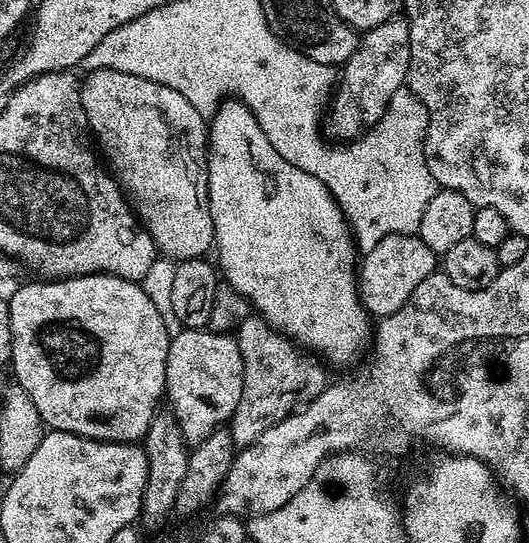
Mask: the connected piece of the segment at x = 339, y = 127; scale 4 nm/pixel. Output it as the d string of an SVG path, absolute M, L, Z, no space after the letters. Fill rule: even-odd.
M406 17L389 18L384 20L384 24L376 24L376 28L365 31L356 52L341 67L340 81L324 118L325 133L331 139L346 144L357 140L371 126L375 126L384 116L392 96L396 96L396 92L406 86L409 63L410 22Z

